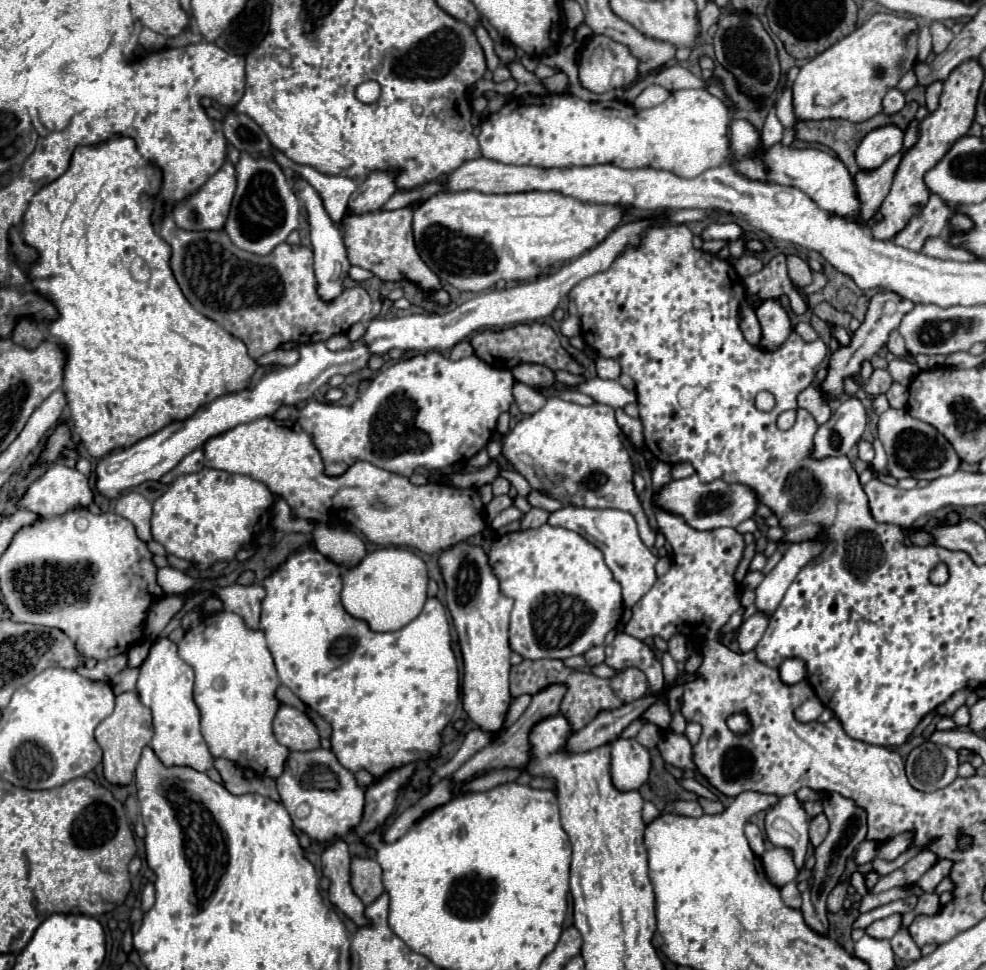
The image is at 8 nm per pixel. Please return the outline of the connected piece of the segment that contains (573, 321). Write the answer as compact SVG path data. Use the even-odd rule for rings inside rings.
M568 316L561 321L560 331L567 337L573 337L581 334L581 322L578 317Z

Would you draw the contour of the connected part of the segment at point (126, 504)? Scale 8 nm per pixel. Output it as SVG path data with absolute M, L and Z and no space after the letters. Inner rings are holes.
M125 492L125 496L119 496L117 504L115 504L115 512L135 524L137 536L141 536L143 542L153 540L151 528L149 528L149 520L153 516L153 508L151 508L151 502L147 502L141 494Z

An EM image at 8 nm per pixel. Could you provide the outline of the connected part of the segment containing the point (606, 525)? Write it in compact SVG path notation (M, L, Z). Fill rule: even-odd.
M569 504L569 506L563 506L561 510L551 512L547 524L549 526L561 526L561 528L577 532L579 536L589 540L589 544L593 544L595 548L599 548L603 552L607 568L613 572L613 578L623 588L623 604L627 608L635 606L651 590L651 586L657 582L657 574L655 574L657 556L653 556L653 552L639 538L637 522L629 512L593 510L593 508L581 508L581 506Z

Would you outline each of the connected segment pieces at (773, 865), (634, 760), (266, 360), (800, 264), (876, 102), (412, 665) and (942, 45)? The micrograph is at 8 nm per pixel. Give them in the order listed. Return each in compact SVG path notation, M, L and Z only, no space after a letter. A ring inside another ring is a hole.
M773 848L771 856L761 858L767 878L777 886L783 888L787 882L793 882L799 874L799 868L793 864L793 852L789 848Z
M615 740L611 744L611 778L615 774L615 788L621 792L639 790L649 780L651 756L637 740Z
M273 350L271 354L259 358L257 362L263 366L263 364L283 364L283 366L289 366L289 364L297 364L299 360L299 352L297 350Z
M787 256L787 270L789 270L789 278L795 286L803 288L803 286L811 284L811 268L803 258Z
M873 14L855 32L821 52L821 56L811 58L799 72L793 84L793 106L799 120L825 120L825 118L845 118L851 122L865 122L875 114L883 112L883 96L889 88L895 88L899 78L911 70L917 62L917 36L919 26L913 18L895 14ZM883 68L885 76L879 78L877 70Z
M301 550L295 552L287 558L287 562L273 572L269 578L265 578L261 582L267 590L267 596L261 604L261 628L265 630L265 634L269 636L269 650L275 658L275 668L279 674L279 680L293 690L295 696L299 696L311 710L315 710L323 720L327 720L333 726L333 736L331 736L331 744L333 744L333 752L339 758L339 762L349 768L351 772L357 772L361 768L369 770L375 778L379 778L383 772L399 768L407 762L417 762L417 760L427 760L431 756L437 754L439 746L441 746L441 730L451 722L451 716L455 712L455 706L459 702L459 672L457 672L457 660L455 654L451 650L451 636L449 636L449 622L445 616L445 608L437 598L429 598L423 612L409 622L407 626L403 626L397 632L371 632L369 626L363 620L357 620L353 616L349 616L339 600L339 592L341 592L341 568L331 562L329 558L321 556L315 550Z
M941 22L931 24L931 36L933 36L933 54L941 54L953 40L953 32L945 28Z

